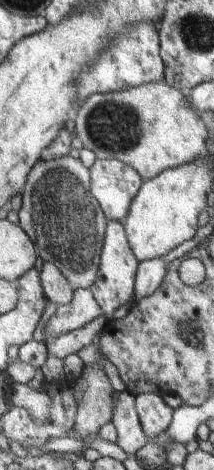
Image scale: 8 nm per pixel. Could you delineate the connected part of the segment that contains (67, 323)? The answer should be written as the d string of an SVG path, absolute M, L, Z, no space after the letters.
M79 288L69 305L59 305L55 313L46 321L46 338L81 329L103 314L92 289Z

